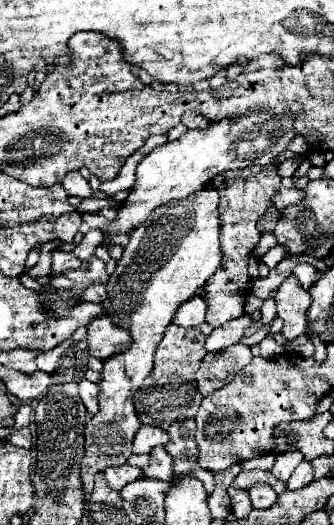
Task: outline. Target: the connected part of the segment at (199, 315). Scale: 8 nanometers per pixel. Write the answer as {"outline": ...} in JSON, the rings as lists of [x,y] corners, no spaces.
{"outline":[[[201,296],[189,298],[187,302],[183,302],[179,306],[179,310],[173,316],[173,324],[183,326],[183,328],[193,328],[205,322],[205,312],[207,312],[207,304],[203,302]]]}

